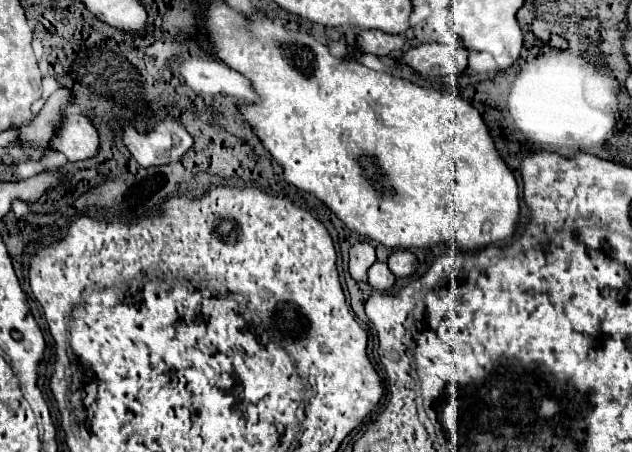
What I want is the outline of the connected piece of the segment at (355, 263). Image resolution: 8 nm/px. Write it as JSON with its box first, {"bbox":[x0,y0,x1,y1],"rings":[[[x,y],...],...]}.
{"bbox":[350,243,376,283],"rings":[[[356,243],[350,247],[350,275],[354,281],[362,283],[368,279],[368,269],[376,263],[374,247],[368,243]]]}

